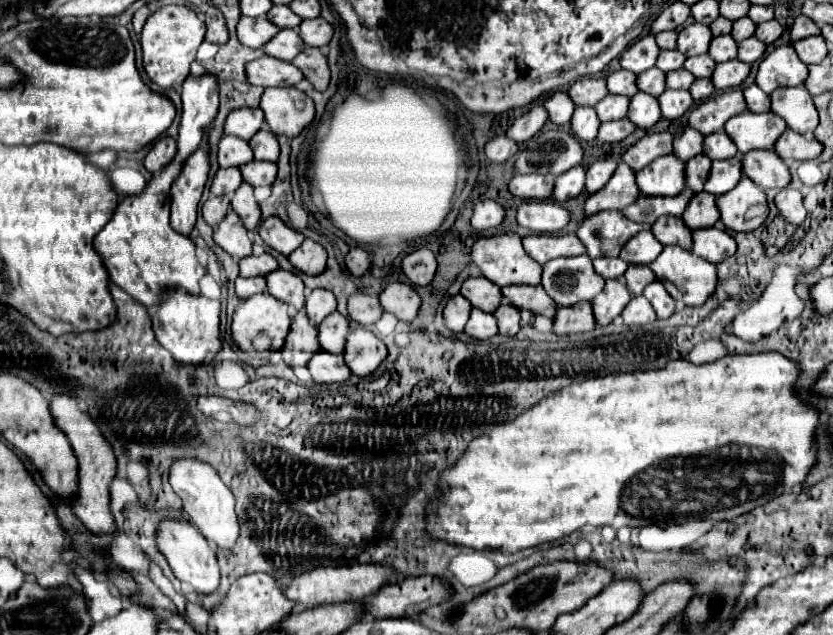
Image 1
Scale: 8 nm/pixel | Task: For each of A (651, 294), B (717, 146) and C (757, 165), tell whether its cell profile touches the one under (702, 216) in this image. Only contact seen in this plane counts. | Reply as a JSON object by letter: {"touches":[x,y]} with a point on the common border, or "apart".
{"A":"apart","B":"apart","C":"apart"}

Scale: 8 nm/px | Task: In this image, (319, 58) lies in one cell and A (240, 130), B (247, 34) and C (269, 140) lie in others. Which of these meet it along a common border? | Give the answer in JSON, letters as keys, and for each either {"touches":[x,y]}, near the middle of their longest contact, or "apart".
{"A":"apart","B":"apart","C":"apart"}

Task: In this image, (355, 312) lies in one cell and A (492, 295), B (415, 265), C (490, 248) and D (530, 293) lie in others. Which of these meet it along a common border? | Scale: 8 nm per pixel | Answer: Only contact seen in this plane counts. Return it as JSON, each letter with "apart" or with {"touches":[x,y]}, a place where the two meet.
{"A":"apart","B":"apart","C":"apart","D":"apart"}

